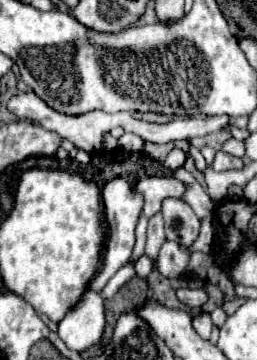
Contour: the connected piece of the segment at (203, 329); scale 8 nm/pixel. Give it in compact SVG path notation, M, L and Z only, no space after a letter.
M194 316L194 320L192 320L192 326L194 326L194 330L200 334L200 336L210 336L210 332L212 332L212 320L210 318L196 318Z

